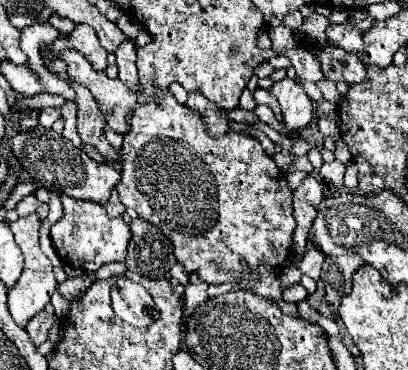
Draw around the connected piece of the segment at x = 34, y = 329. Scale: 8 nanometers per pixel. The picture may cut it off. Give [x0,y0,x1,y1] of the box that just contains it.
[26,310,54,346]

